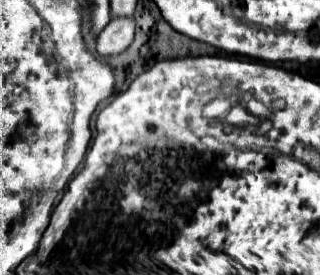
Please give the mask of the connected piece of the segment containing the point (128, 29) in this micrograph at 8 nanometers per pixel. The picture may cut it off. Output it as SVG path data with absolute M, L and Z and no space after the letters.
M123 16L123 18L111 18L111 22L101 30L97 38L97 52L101 56L111 56L123 52L135 36L135 18Z

